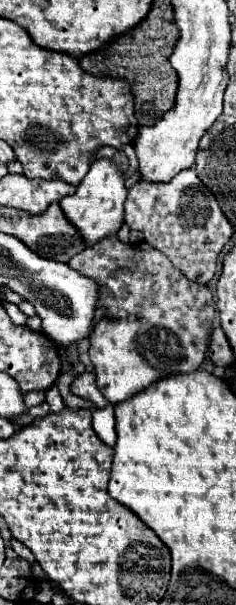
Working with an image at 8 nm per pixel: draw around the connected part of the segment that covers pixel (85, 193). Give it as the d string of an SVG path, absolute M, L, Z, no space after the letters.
M96 159L90 165L86 177L78 183L76 193L64 197L60 201L60 207L64 209L64 215L80 229L82 237L86 237L86 243L94 245L98 239L116 233L124 223L124 199L126 185L120 167L110 159Z

